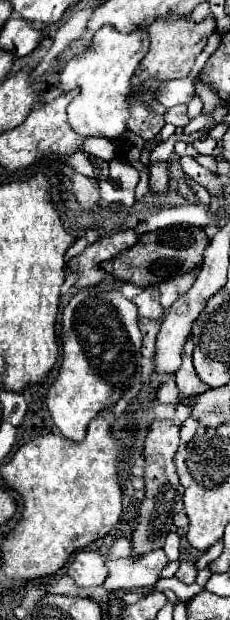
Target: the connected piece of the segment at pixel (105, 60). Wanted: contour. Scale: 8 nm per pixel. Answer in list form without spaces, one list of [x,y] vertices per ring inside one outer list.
[[[104,25],[94,33],[94,39],[84,49],[84,53],[76,55],[64,65],[64,71],[60,73],[60,89],[72,91],[80,87],[80,95],[68,105],[68,121],[74,131],[80,131],[84,137],[94,135],[108,139],[116,139],[126,131],[126,95],[130,93],[130,79],[148,53],[148,47],[150,37],[146,25],[136,27],[128,35],[122,35],[112,25]]]

